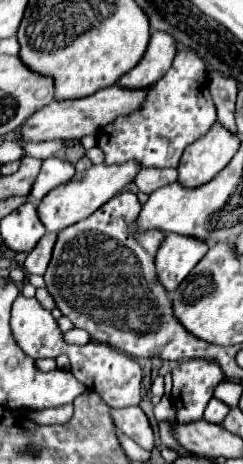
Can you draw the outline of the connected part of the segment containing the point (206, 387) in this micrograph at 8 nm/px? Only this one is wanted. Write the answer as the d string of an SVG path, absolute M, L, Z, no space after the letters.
M207 360L181 362L172 371L171 395L176 406L176 420L201 420L207 402L211 400L217 384L223 382L219 364Z

